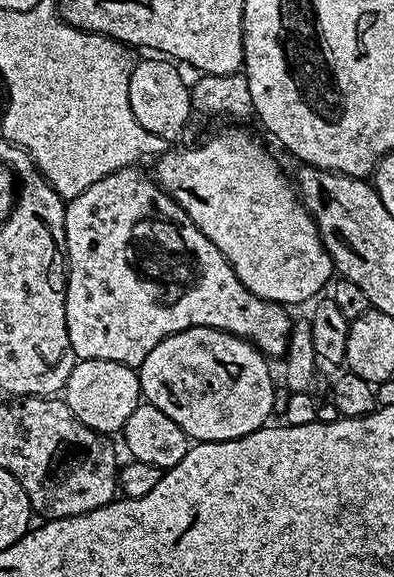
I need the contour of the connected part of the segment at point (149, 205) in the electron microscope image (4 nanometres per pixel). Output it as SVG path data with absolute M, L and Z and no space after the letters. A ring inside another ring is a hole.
M134 164L123 165L121 170L104 176L104 180L96 180L96 184L92 184L92 188L80 192L80 196L66 202L66 219L64 220L66 261L68 263L66 323L68 324L68 340L74 349L75 359L108 360L137 368L148 356L148 352L152 352L152 348L156 348L156 344L160 344L168 336L180 333L181 330L197 326L216 328L234 334L237 338L244 338L247 342L253 342L267 359L275 360L274 358L280 357L281 354L283 357L291 346L292 317L290 318L289 312L286 311L289 309L285 305L269 302L253 294L236 276L236 272L230 267L230 262L222 255L220 248L216 248L216 244L212 244L212 240L208 240L208 236L204 236L204 232L200 232L200 228L196 228L194 221L184 212L184 208L180 208L180 204L176 204L176 200L170 197L151 175L149 178L144 171L137 170L136 167L137 165Z

